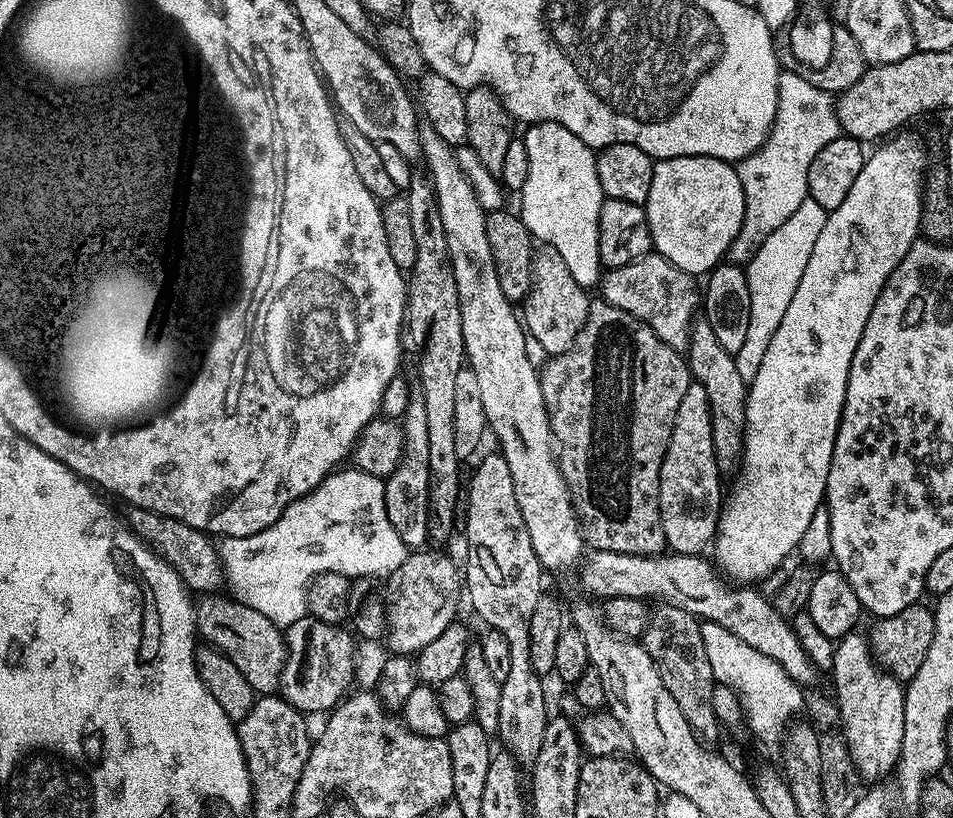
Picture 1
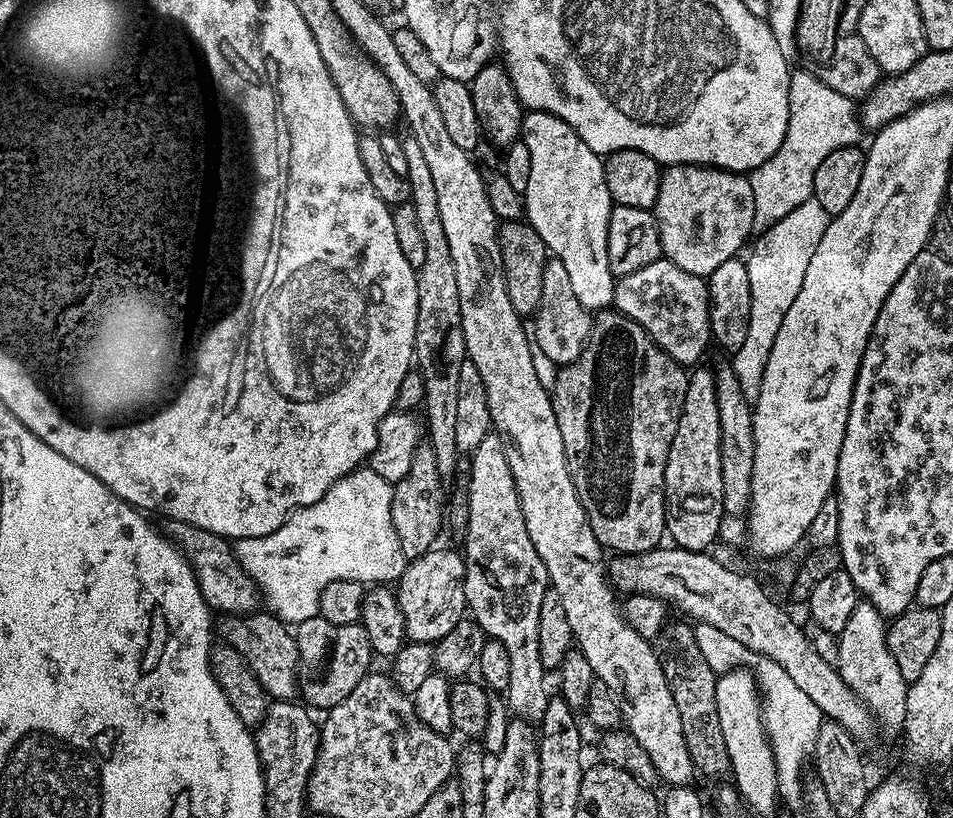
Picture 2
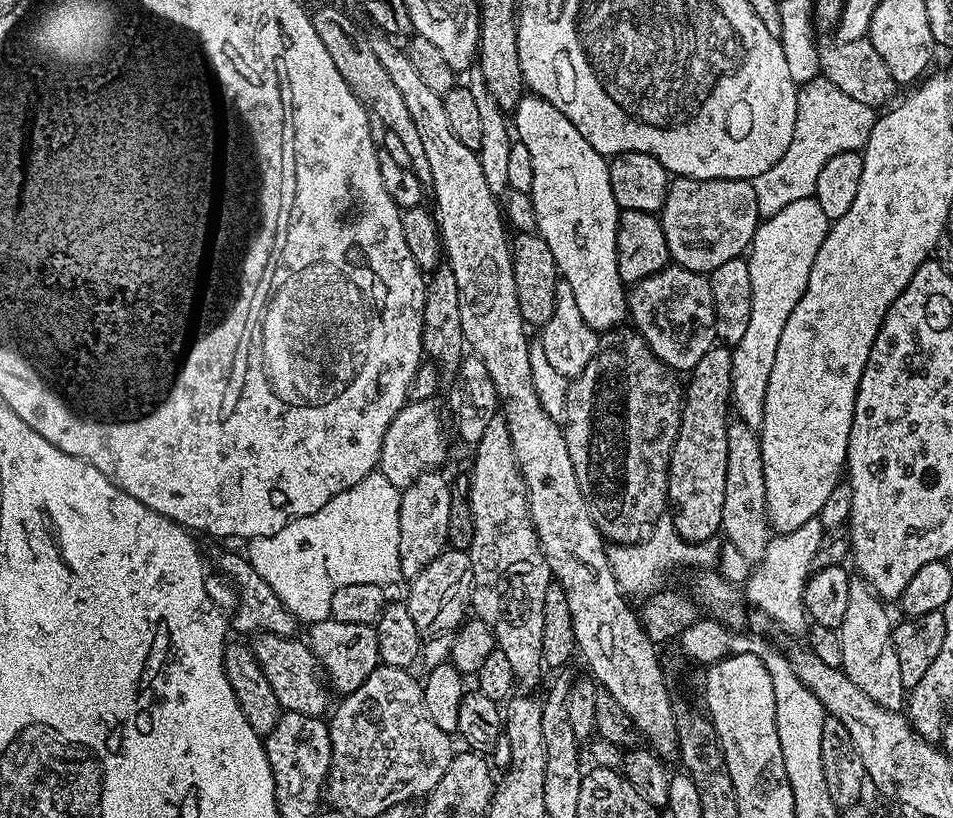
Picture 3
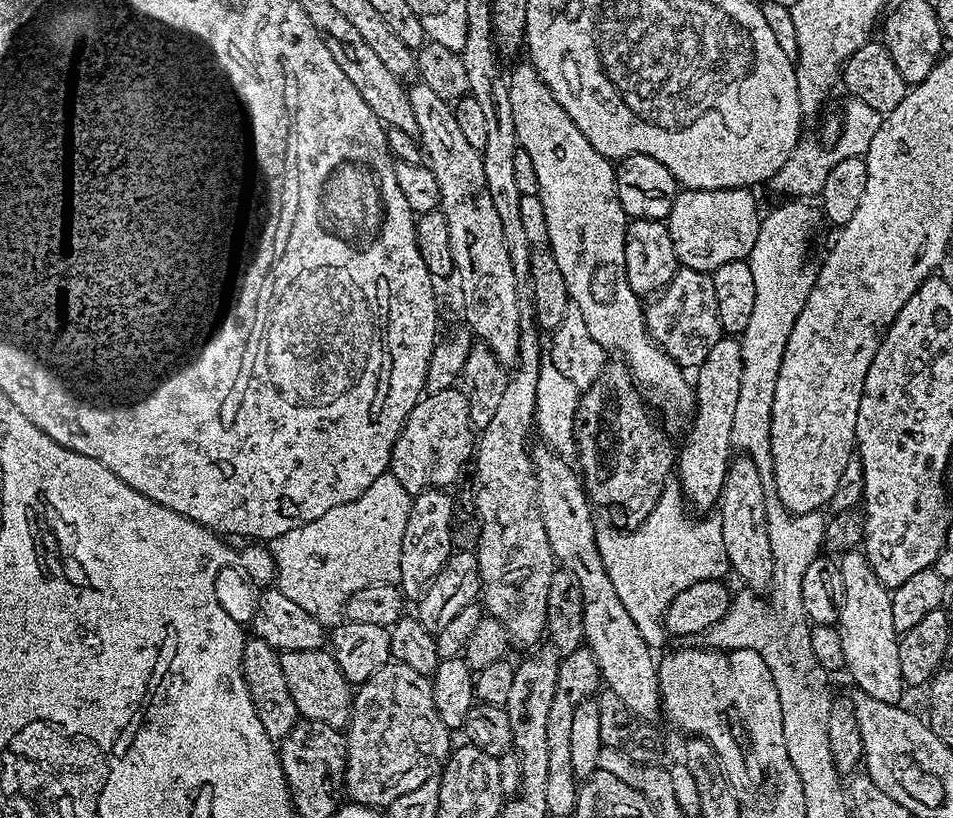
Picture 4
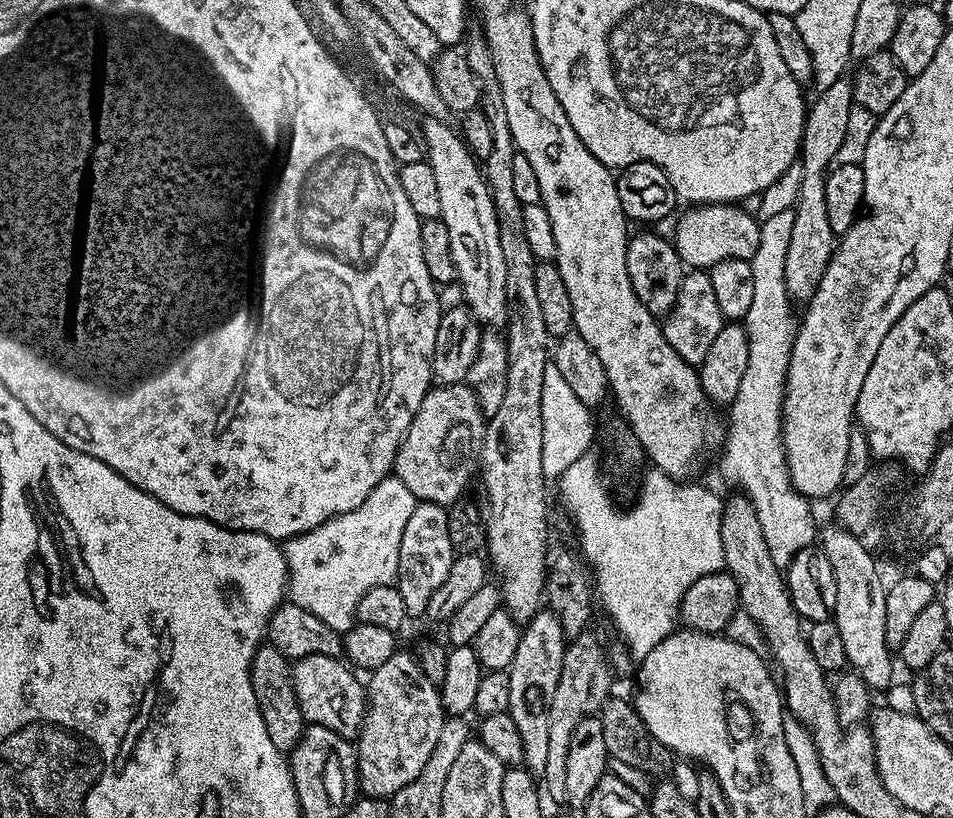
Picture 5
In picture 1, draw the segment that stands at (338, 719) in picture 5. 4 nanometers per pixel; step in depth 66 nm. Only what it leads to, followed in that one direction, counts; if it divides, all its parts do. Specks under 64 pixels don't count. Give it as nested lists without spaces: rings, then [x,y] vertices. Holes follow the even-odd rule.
[[[225,594],[201,595],[195,605],[196,631],[205,645],[221,652],[250,682],[253,693],[260,696],[271,696],[280,687],[280,671],[284,668],[287,656],[286,636],[277,628],[270,618],[258,614],[258,610],[250,610],[241,600]]]

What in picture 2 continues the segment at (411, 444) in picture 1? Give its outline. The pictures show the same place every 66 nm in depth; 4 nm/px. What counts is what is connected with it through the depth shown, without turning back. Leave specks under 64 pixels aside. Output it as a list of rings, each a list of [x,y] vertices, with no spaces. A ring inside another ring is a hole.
[[[420,442],[414,450],[410,468],[398,483],[392,485],[392,505],[390,518],[394,522],[394,530],[398,534],[398,542],[402,546],[405,561],[417,560],[431,552],[437,543],[436,535],[442,532],[442,521],[446,516],[446,496],[440,493],[442,477],[438,474],[438,466],[434,462],[434,450],[427,442]]]

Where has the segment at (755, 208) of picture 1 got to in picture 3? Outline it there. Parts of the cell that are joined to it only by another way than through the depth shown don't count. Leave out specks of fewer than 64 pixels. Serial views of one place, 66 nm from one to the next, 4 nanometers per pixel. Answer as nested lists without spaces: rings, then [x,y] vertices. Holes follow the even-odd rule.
[[[823,74],[799,85],[796,89],[794,134],[790,146],[786,146],[786,154],[782,154],[782,158],[778,158],[778,162],[774,162],[766,174],[758,174],[751,180],[754,194],[758,194],[761,217],[767,218],[778,214],[778,210],[786,210],[790,202],[798,202],[807,196],[815,197],[822,166],[826,166],[834,154],[860,152],[868,143],[875,121],[872,106],[850,98],[850,94],[844,94]]]

